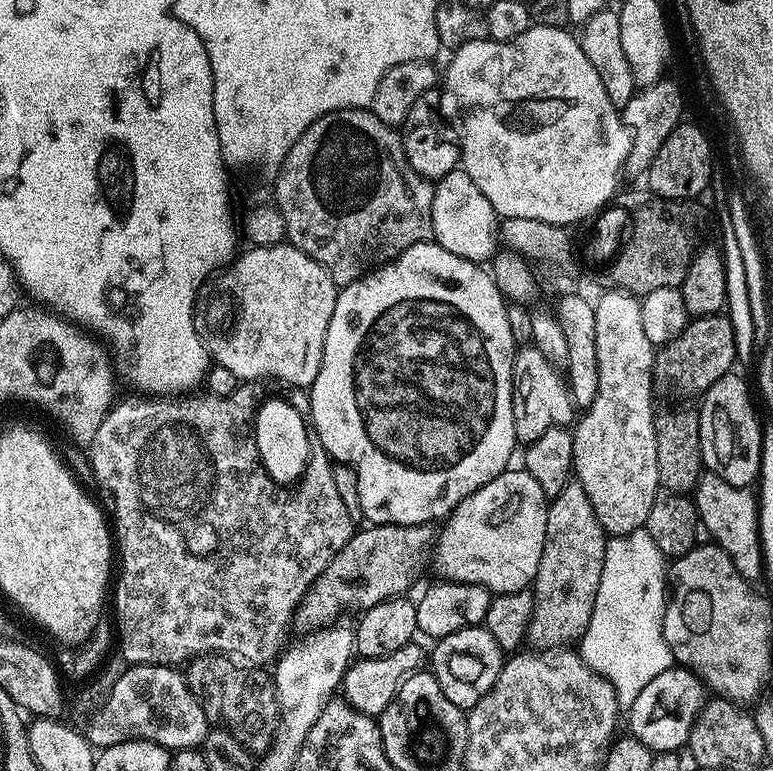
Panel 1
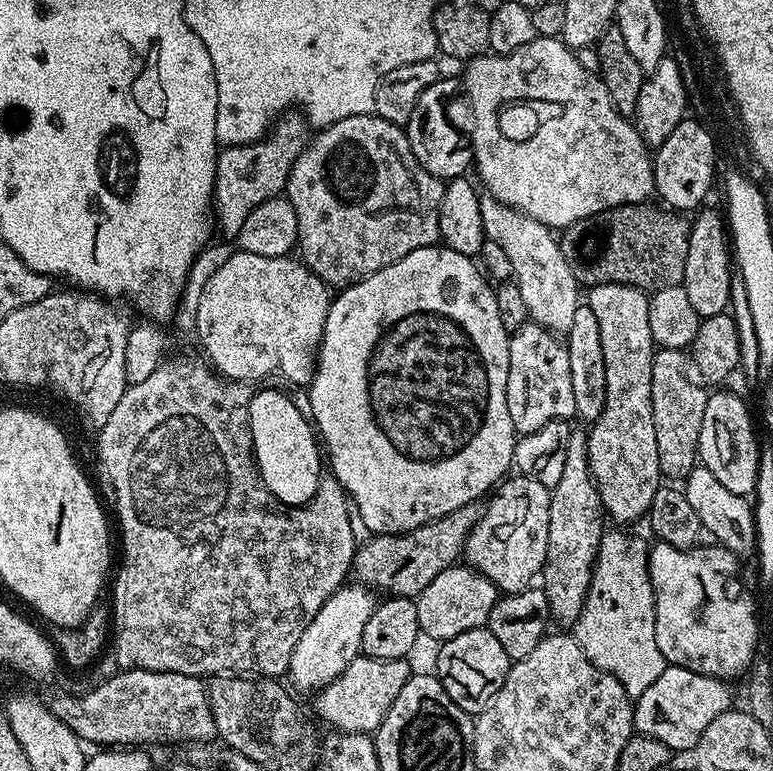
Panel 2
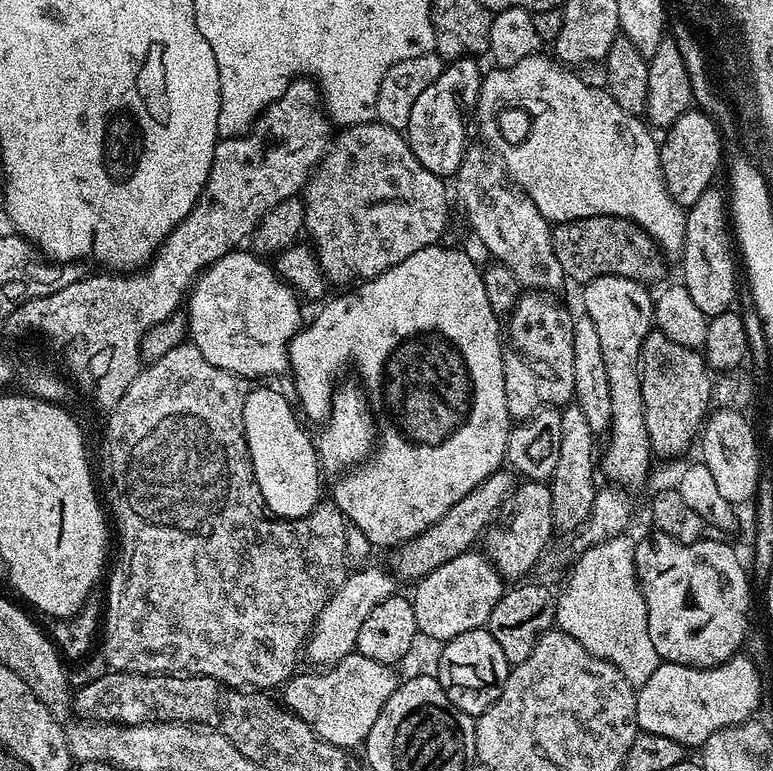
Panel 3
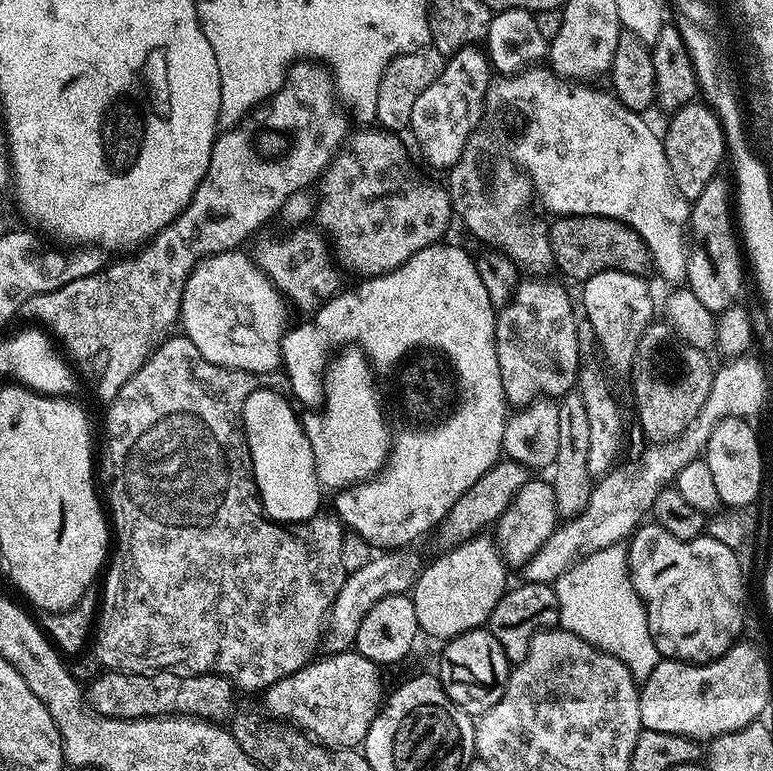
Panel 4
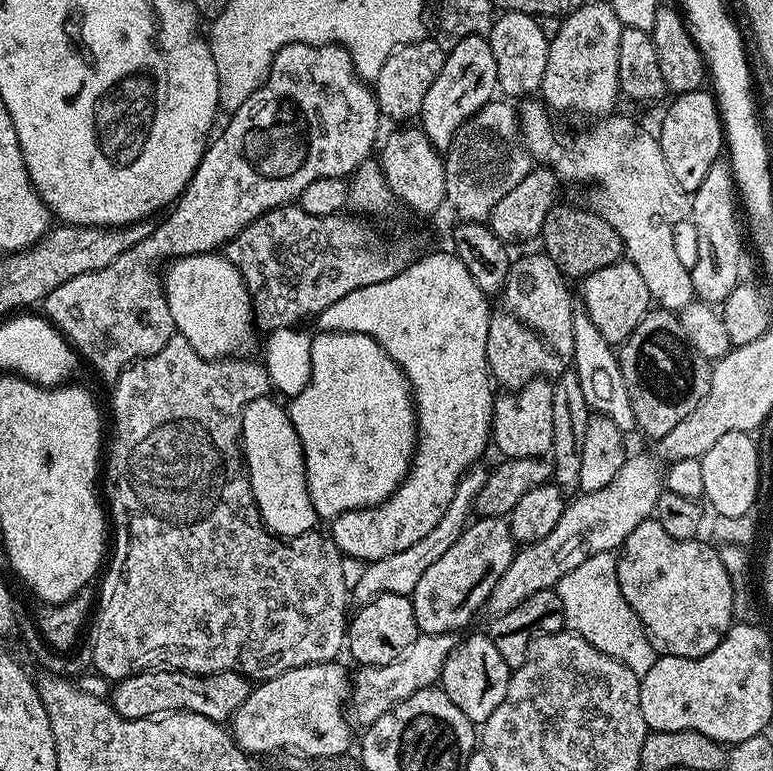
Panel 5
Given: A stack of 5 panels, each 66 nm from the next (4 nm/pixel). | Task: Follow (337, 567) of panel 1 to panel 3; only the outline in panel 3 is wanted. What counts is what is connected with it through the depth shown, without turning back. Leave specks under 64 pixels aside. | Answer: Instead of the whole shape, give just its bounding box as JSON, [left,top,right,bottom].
[391,470,517,582]

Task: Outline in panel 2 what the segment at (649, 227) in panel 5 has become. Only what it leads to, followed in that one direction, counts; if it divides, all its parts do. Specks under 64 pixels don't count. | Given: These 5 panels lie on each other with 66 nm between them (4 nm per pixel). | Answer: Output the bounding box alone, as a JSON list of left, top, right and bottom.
[462,36,656,230]

